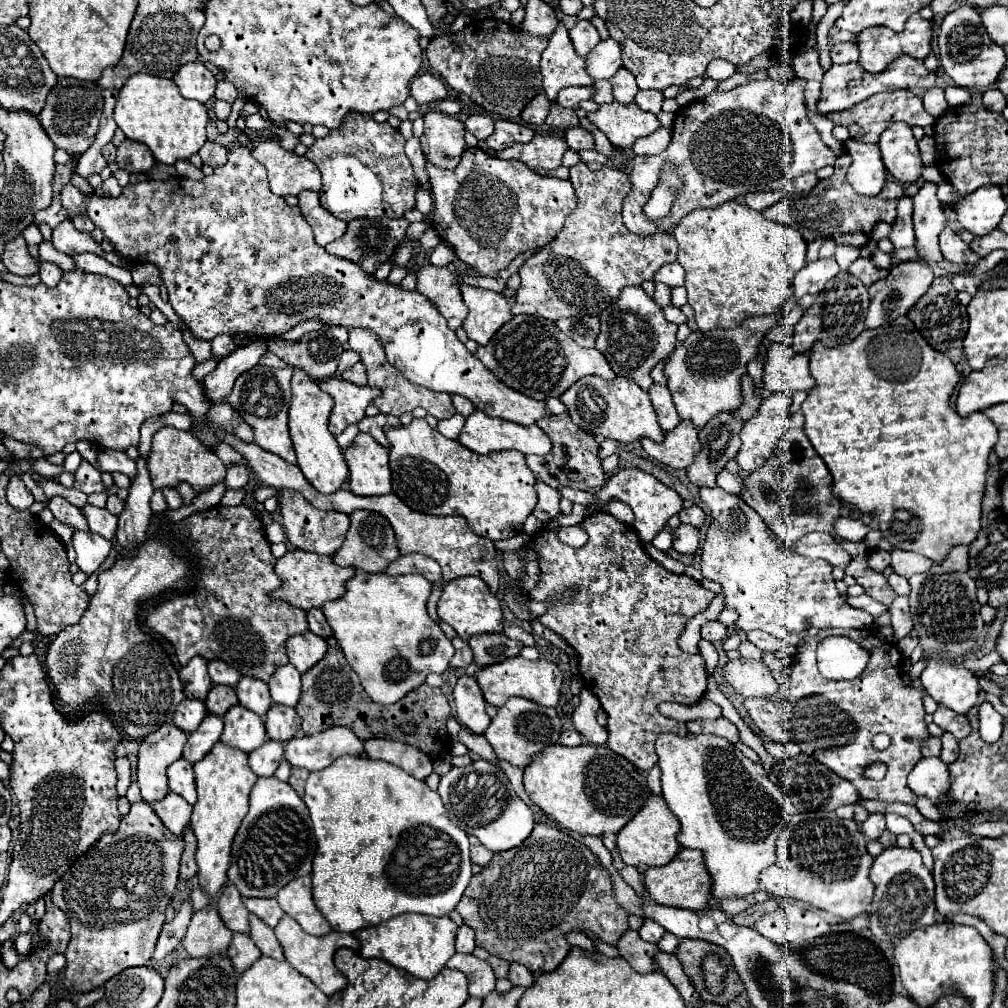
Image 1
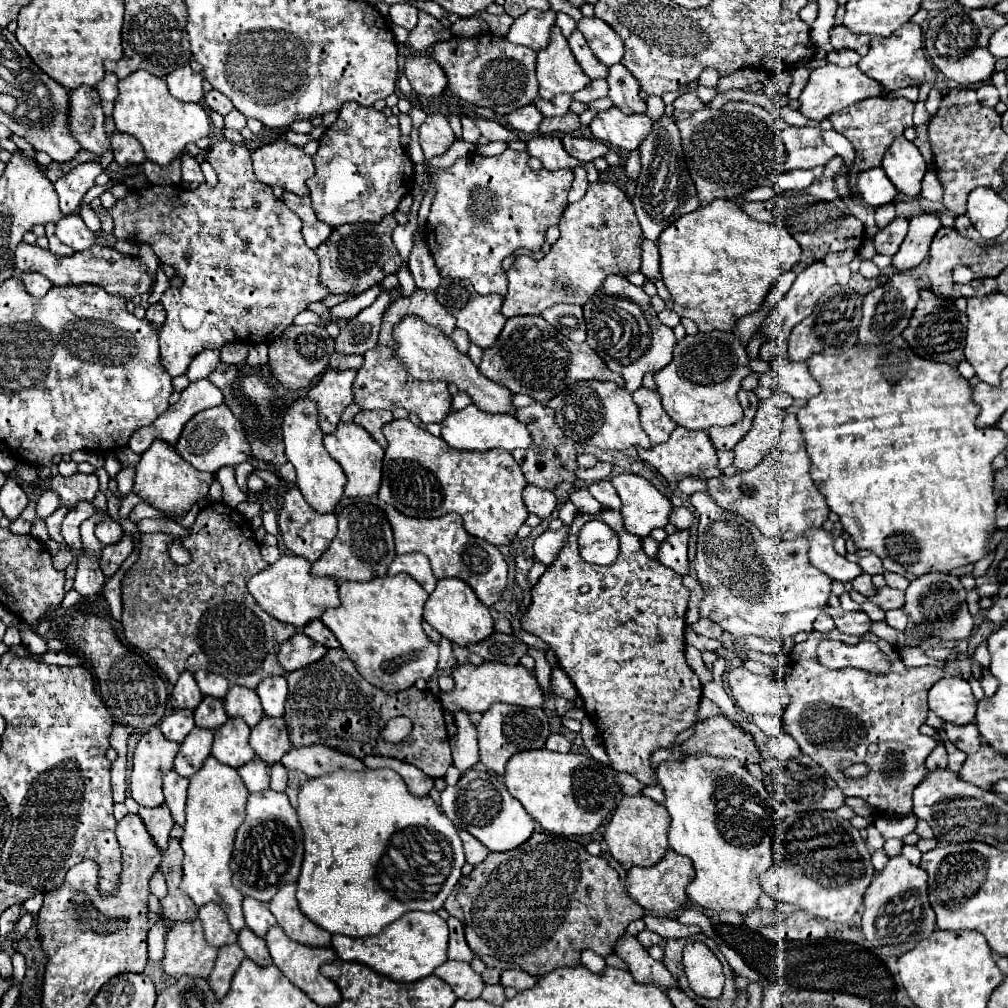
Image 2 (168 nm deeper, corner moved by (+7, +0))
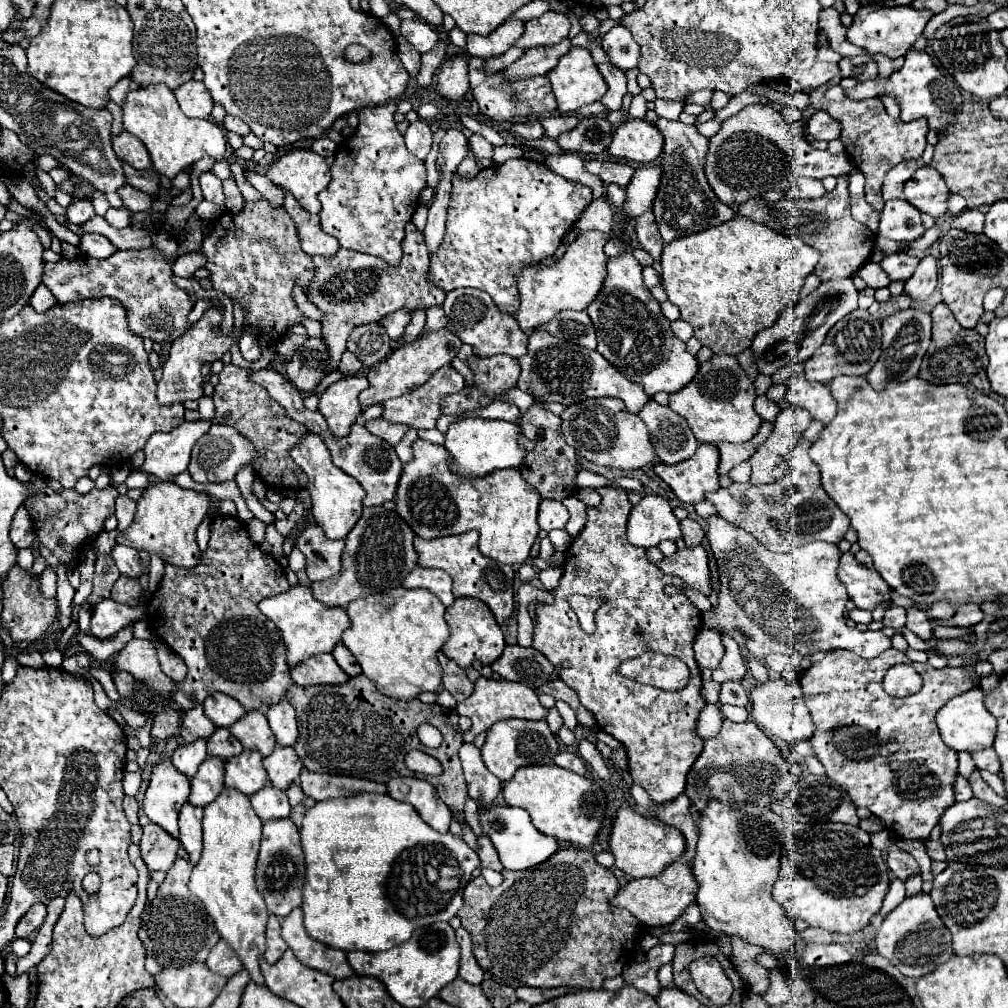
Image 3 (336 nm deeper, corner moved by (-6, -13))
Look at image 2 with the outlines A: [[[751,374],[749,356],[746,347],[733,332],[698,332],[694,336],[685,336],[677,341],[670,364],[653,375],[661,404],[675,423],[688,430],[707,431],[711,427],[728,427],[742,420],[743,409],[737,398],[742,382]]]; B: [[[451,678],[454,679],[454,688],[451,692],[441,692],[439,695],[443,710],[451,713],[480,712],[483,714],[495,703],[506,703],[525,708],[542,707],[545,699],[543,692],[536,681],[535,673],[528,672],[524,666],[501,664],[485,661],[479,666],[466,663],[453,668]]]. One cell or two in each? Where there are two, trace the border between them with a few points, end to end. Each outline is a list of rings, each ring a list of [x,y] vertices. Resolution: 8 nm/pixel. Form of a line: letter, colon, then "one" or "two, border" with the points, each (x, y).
A: one
B: one

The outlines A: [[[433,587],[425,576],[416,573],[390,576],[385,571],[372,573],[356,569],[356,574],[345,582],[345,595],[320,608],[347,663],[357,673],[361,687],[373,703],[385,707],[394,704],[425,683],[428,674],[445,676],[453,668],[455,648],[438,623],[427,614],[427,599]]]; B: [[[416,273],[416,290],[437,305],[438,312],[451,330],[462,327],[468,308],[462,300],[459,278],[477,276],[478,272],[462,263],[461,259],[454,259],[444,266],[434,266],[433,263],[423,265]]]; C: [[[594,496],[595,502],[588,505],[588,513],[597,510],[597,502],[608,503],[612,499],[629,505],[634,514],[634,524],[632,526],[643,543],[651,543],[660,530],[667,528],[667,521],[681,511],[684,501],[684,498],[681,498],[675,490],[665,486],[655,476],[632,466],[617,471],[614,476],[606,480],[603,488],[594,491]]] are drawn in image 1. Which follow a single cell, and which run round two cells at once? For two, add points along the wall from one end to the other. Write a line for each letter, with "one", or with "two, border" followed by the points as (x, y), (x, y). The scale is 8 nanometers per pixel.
A: one
B: one
C: one

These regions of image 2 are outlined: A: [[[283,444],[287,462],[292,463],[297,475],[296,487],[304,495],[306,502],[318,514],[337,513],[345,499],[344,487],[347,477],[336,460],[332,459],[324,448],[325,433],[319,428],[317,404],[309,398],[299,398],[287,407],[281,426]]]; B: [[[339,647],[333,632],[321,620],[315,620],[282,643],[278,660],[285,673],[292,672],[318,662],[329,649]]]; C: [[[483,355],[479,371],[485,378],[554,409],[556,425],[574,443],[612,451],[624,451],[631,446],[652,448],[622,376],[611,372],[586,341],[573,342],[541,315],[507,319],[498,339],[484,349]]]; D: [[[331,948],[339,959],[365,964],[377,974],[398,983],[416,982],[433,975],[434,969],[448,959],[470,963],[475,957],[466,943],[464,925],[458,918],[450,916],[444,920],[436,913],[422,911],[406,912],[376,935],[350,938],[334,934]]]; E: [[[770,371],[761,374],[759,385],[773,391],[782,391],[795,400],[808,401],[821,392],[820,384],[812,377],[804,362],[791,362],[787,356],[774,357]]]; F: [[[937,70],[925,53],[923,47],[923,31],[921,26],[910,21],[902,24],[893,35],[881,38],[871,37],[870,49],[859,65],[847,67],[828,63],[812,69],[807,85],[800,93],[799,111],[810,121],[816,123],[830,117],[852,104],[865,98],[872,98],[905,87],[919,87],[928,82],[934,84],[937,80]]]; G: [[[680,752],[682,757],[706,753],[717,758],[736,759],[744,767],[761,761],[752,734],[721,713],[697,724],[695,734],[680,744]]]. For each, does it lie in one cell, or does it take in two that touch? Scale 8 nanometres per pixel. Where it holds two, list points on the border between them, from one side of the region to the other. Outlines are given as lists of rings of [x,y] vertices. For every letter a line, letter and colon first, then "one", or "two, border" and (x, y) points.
A: one
B: two, border (301, 631), (315, 640), (329, 648)
C: two, border (624, 387), (618, 386), (611, 380), (581, 379), (569, 384), (546, 403)
D: two, border (446, 920), (448, 929), (446, 955), (449, 958)
E: one
F: two, border (859, 65), (872, 78), (884, 93)
G: one

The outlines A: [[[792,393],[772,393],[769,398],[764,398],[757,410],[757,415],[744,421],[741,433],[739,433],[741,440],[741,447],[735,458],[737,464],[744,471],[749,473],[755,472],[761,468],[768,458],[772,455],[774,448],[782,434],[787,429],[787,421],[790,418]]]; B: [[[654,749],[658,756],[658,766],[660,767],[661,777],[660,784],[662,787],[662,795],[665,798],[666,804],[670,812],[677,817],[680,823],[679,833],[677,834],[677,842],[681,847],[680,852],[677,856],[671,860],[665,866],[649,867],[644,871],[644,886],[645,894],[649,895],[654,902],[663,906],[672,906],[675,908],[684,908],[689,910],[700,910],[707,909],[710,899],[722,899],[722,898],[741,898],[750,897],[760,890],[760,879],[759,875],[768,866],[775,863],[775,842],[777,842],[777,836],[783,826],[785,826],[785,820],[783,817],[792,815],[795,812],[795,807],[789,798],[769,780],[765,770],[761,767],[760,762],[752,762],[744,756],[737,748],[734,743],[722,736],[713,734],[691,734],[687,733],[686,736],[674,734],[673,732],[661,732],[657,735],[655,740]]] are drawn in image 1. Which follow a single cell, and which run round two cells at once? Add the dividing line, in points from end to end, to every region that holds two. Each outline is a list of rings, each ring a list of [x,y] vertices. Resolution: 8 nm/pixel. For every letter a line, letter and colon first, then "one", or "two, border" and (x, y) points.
A: one
B: two, border (681, 848), (695, 848), (702, 853), (703, 861), (711, 878), (710, 892), (713, 897)

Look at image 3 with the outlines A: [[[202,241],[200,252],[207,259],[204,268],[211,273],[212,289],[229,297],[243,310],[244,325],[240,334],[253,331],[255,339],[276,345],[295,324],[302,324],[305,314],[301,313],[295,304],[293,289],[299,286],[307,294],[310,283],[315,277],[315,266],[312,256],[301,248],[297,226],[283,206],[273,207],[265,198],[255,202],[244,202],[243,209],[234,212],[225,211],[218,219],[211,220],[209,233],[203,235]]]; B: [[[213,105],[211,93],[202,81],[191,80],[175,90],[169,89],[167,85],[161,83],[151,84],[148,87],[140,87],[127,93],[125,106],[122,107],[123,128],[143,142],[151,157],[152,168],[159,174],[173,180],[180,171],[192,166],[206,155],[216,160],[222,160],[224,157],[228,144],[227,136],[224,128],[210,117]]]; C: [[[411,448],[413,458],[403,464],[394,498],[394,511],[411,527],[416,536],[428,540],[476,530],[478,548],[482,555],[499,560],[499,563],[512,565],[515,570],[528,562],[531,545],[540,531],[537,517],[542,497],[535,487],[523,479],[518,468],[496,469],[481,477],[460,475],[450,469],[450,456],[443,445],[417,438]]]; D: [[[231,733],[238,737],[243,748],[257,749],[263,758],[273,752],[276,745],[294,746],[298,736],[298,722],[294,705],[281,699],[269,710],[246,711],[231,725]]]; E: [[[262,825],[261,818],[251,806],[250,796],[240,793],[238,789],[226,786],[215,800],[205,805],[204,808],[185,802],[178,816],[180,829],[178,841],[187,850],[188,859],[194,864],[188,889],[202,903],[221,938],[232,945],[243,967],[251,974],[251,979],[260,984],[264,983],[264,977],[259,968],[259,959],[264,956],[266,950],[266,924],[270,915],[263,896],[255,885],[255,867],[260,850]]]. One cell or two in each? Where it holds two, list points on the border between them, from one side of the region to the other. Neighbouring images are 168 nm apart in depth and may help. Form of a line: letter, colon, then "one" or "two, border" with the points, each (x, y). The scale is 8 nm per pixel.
A: one
B: two, border (174, 90), (174, 97), (186, 116), (210, 119)
C: one
D: two, border (266, 712), (266, 721), (276, 744)
E: two, border (203, 808), (201, 818), (201, 851), (196, 864)

